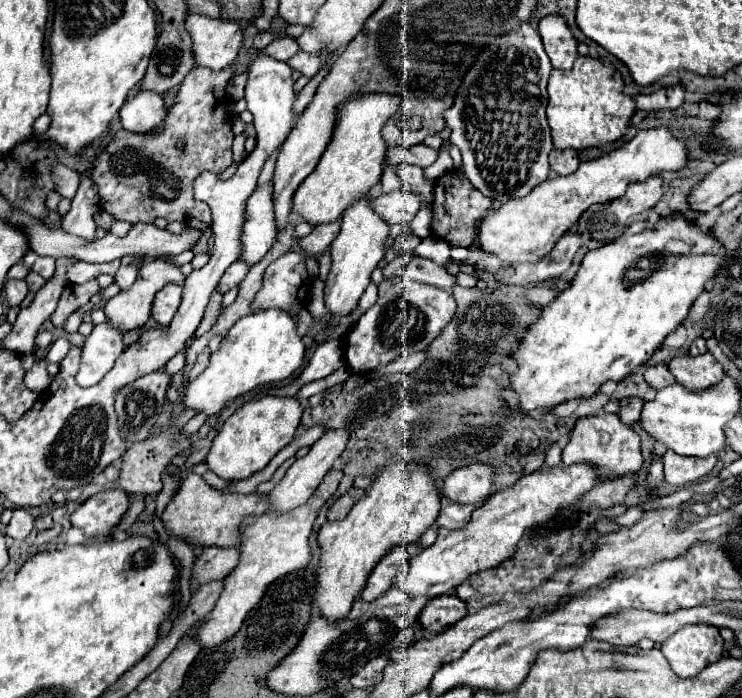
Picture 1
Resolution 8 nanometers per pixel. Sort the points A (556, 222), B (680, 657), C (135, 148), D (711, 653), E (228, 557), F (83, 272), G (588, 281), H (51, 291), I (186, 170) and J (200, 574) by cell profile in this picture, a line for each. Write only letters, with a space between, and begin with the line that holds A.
A
B D
C I
E J
F
G
H

